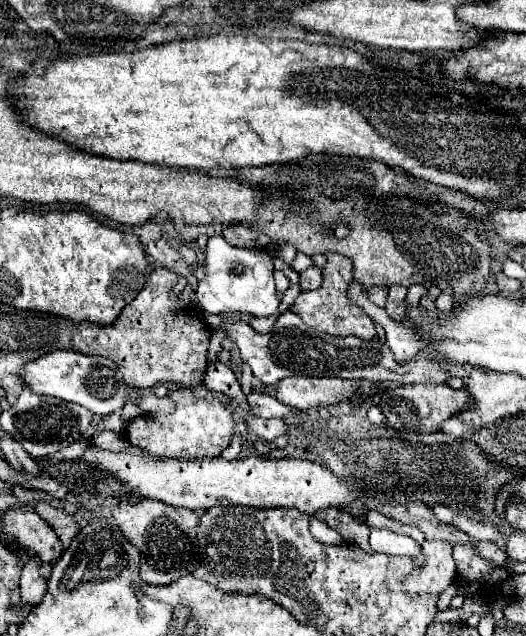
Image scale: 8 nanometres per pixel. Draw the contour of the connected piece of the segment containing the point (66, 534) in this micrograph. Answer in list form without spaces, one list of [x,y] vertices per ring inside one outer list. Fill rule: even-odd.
[[[40,502],[40,504],[36,506],[36,514],[40,514],[40,516],[56,530],[58,538],[62,540],[62,546],[68,548],[70,542],[72,542],[72,538],[74,538],[76,532],[78,532],[76,520],[74,520],[68,512],[60,510],[60,508],[54,508],[54,506],[50,506],[48,502]]]

